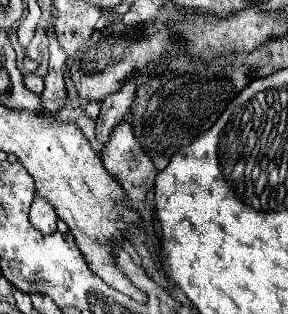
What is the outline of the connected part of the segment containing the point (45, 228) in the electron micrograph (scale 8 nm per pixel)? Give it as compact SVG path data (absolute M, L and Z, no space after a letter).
M34 199L30 209L30 223L42 233L52 235L56 231L56 213L52 211L50 203L44 203L44 199Z

